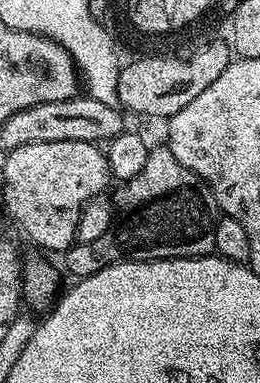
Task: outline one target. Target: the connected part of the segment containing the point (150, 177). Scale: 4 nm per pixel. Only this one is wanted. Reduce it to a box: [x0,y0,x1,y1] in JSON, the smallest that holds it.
[65,145,221,280]

